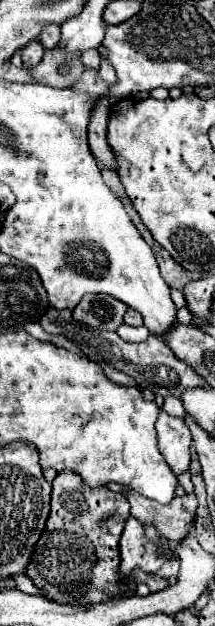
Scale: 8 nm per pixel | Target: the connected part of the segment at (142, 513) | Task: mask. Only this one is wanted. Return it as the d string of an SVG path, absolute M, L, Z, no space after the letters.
M124 487L124 495L130 503L130 515L136 517L140 523L154 523L174 545L180 545L180 541L184 541L184 537L194 531L198 507L194 493L172 499L166 505L146 499L128 487Z

